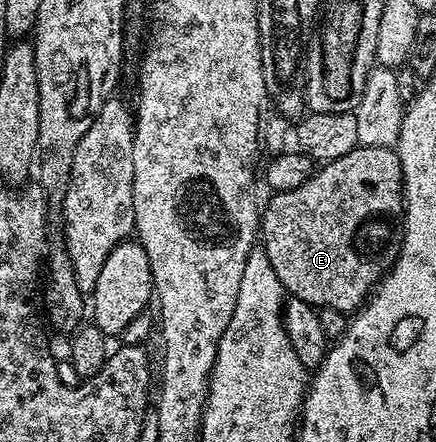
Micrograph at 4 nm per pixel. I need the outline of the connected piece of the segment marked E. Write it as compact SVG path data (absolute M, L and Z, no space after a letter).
M360 145L358 149L349 151L349 155L341 155L341 159L320 164L310 179L301 183L301 187L290 189L284 193L276 192L271 202L264 204L261 209L261 247L269 255L269 263L273 263L273 271L277 271L277 279L281 279L284 290L291 297L301 299L305 303L314 305L320 310L336 309L351 315L363 308L365 302L372 296L373 290L382 282L385 274L394 265L399 255L401 244L401 230L405 216L405 202L403 199L403 171L399 162L399 154L394 148L369 147Z

